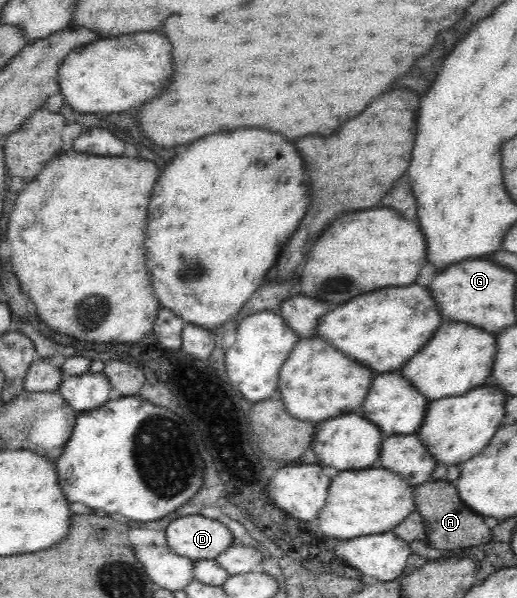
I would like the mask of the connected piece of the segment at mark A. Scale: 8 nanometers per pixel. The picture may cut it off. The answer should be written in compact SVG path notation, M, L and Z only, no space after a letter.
M429 480L413 488L412 498L425 526L425 541L431 548L450 551L475 547L491 541L491 523L476 514L459 498L456 487L449 480Z

